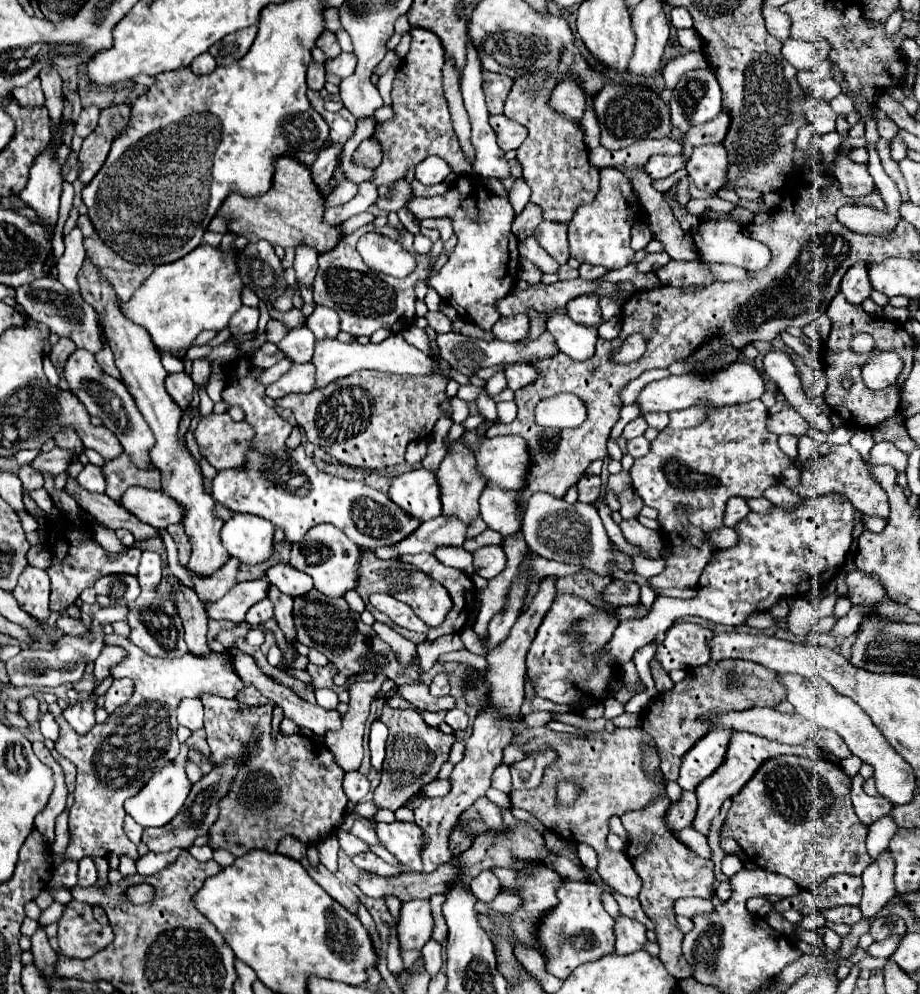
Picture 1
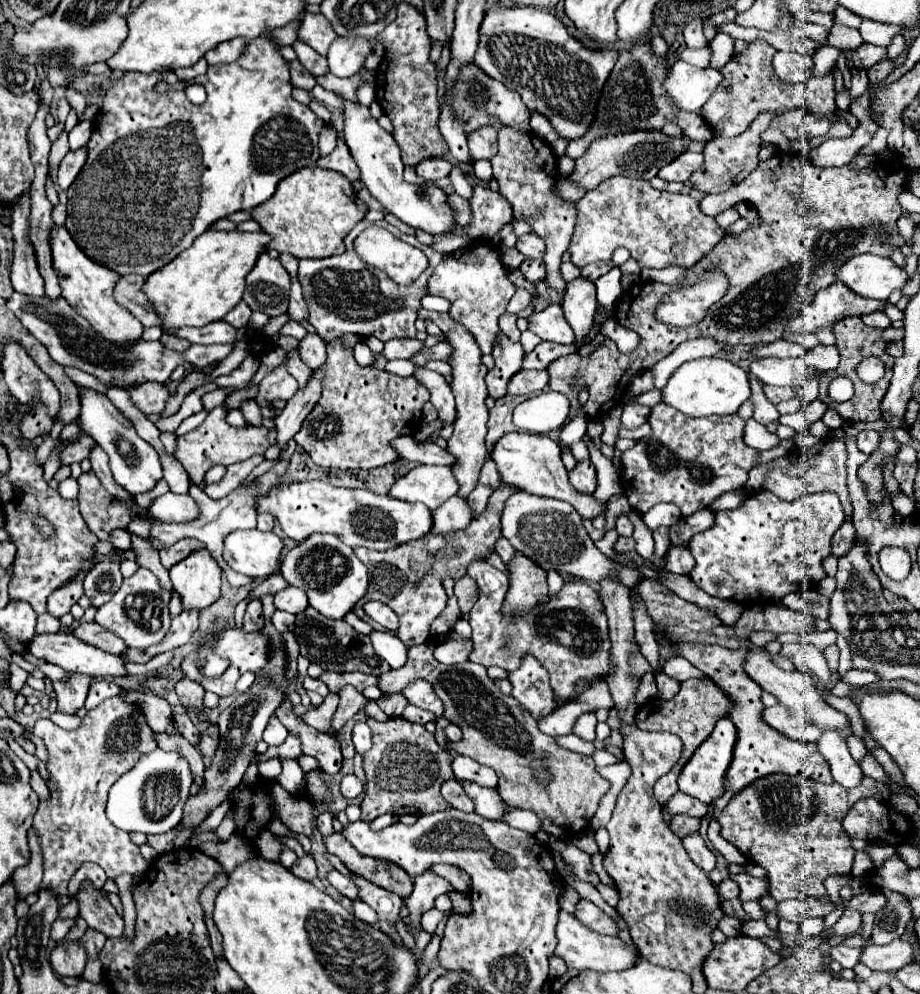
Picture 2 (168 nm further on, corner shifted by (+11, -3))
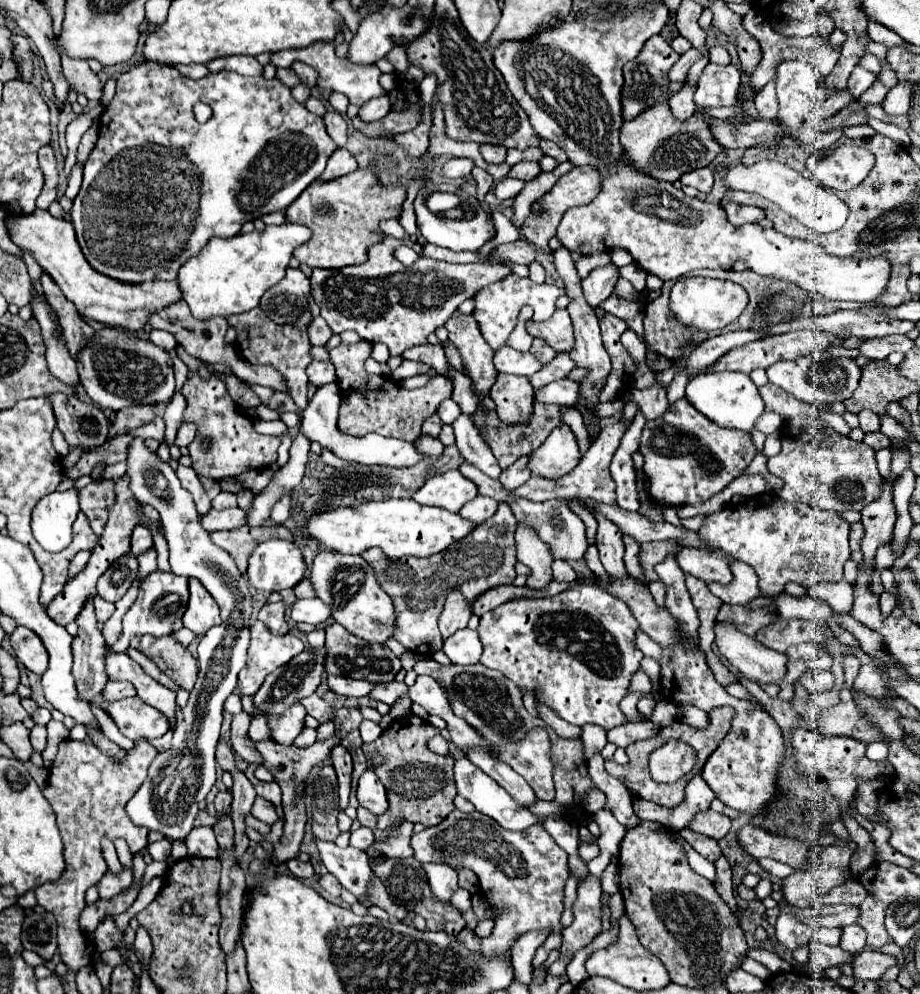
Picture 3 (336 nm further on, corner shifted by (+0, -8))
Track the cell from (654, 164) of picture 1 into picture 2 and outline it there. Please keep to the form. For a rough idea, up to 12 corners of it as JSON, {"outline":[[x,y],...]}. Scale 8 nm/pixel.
{"outline":[[686,151],[658,177],[686,183],[702,167],[704,155]]}

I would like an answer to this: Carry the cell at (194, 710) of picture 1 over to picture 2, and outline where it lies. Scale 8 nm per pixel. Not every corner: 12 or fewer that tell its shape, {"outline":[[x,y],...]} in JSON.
{"outline":[[126,691],[126,699],[142,705],[146,723],[164,731],[172,707],[156,695]]}

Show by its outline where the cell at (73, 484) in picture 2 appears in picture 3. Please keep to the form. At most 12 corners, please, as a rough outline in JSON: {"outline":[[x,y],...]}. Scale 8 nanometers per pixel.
{"outline":[[77,488],[33,508],[33,536],[47,552],[71,542]]}

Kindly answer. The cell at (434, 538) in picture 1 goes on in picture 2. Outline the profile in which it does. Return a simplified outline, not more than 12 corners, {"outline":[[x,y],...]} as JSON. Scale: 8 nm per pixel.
{"outline":[[454,495],[434,511],[432,533],[472,521],[468,499]]}

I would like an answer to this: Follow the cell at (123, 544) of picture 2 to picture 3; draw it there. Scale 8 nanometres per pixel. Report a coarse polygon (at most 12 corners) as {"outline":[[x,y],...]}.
{"outline":[[137,526],[131,534],[131,554],[153,546],[151,532]]}

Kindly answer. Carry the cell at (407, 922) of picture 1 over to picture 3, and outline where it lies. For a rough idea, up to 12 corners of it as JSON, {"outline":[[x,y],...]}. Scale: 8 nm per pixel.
{"outline":[[423,864],[433,896],[449,902],[459,890],[457,872]]}

